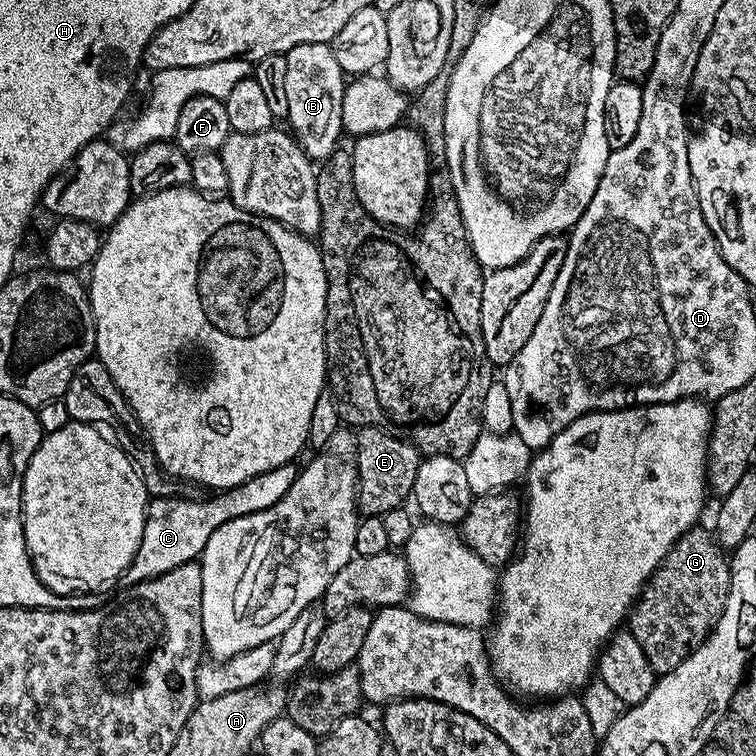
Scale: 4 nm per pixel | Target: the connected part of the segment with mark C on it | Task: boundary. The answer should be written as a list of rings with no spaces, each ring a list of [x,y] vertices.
[[[295,463],[283,464],[274,470],[266,470],[233,488],[223,489],[222,494],[212,494],[209,500],[180,500],[179,495],[157,496],[149,499],[147,516],[141,545],[134,554],[133,561],[122,577],[125,585],[146,582],[174,570],[174,566],[191,564],[204,552],[206,542],[218,526],[227,520],[258,514],[258,510],[270,510],[294,486],[298,468]]]

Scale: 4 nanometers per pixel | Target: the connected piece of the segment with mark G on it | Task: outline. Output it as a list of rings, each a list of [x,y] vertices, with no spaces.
[[[703,526],[691,528],[683,536],[676,539],[676,545],[666,554],[666,558],[656,567],[656,572],[648,579],[648,584],[640,592],[640,598],[632,605],[632,611],[626,621],[627,631],[638,638],[638,646],[642,646],[642,654],[646,654],[646,662],[650,662],[653,672],[663,674],[674,670],[712,633],[718,618],[722,618],[726,598],[732,585],[732,566],[725,549],[716,543],[716,537]]]

